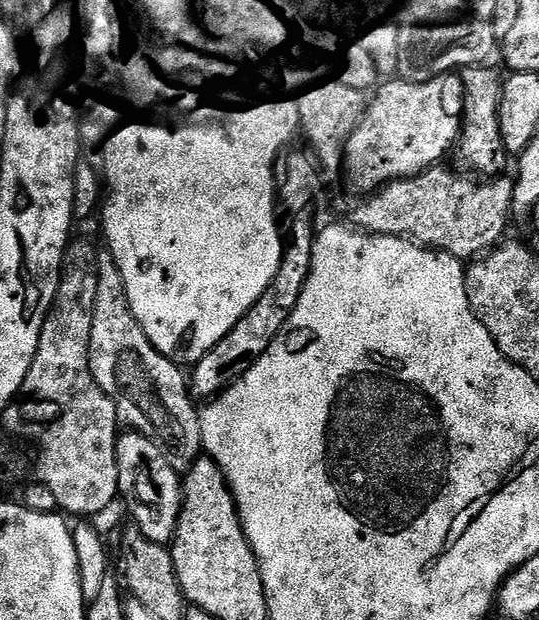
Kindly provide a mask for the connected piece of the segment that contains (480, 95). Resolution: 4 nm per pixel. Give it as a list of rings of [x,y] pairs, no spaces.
[[[488,64],[471,65],[460,70],[459,76],[465,100],[459,109],[461,132],[455,146],[456,168],[462,174],[477,179],[497,179],[502,176],[505,164],[510,164],[511,155],[503,147],[503,135],[499,131],[499,103],[501,102],[502,74],[488,69]]]

